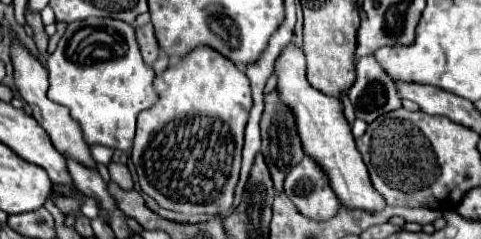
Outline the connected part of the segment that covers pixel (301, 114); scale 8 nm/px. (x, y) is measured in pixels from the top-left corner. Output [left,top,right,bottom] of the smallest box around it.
[273,44,387,212]

